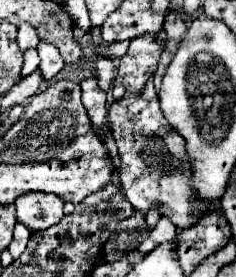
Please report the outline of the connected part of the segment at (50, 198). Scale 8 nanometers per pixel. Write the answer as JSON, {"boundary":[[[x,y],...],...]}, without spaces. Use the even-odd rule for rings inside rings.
{"boundary":[[[25,193],[17,197],[17,221],[37,233],[57,225],[63,217],[63,199],[53,193]]]}

